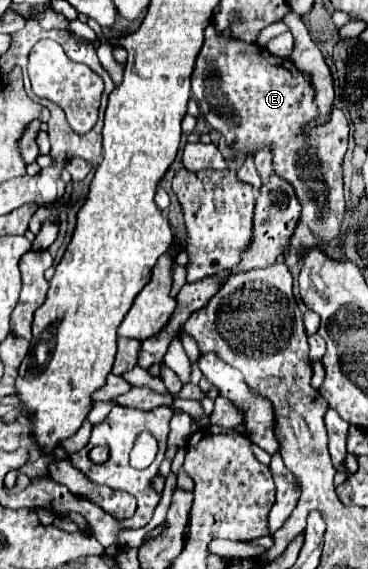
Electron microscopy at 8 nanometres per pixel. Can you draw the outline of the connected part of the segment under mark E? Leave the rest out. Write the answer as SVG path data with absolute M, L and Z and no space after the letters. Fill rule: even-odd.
M208 27L204 31L204 45L198 53L192 75L192 97L196 99L204 119L226 137L228 147L244 155L256 155L262 147L268 147L274 161L274 173L288 181L300 199L302 223L306 223L320 239L338 237L340 223L344 219L342 159L348 149L350 123L338 107L332 107L328 121L306 129L312 121L318 119L314 85L308 73L298 69L288 57L274 57L260 45L248 45L244 41L224 41L224 37L216 37L216 31Z

